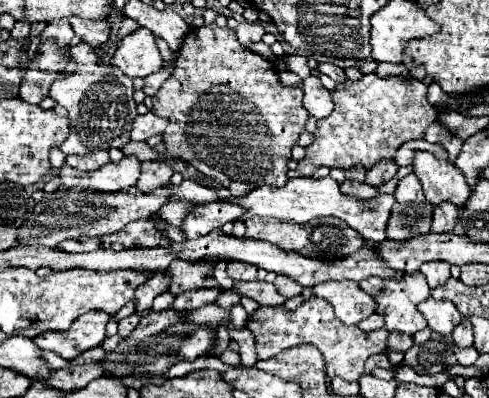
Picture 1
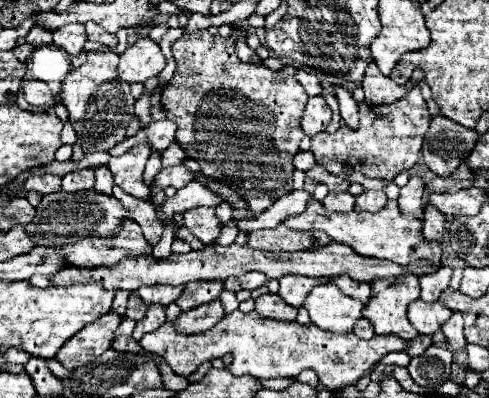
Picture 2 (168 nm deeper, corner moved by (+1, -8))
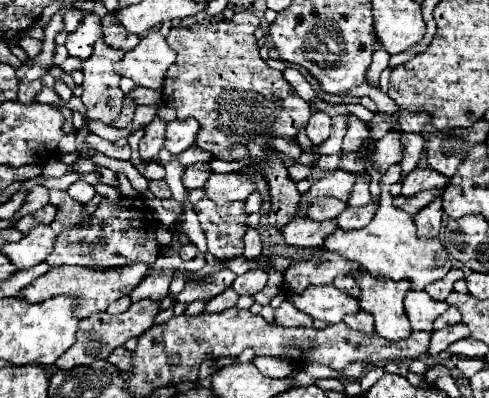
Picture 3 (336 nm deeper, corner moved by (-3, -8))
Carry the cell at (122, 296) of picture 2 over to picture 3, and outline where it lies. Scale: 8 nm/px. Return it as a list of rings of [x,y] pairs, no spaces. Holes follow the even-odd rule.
[[[122,296],[120,300],[112,302],[112,304],[106,308],[106,312],[108,312],[108,314],[122,314],[122,312],[126,312],[126,310],[128,310],[128,306],[130,306],[130,304],[132,304],[130,296]]]

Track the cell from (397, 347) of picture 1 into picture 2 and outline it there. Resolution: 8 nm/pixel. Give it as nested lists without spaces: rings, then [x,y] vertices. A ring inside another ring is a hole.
[[[418,336],[416,340],[412,340],[412,348],[408,348],[408,356],[412,356],[412,358],[416,358],[416,356],[420,356],[420,352],[424,352],[428,346],[432,344],[432,336]]]

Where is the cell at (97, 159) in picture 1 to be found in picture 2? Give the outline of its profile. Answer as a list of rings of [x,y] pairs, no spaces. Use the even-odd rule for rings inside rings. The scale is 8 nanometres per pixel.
[[[84,168],[62,178],[62,192],[80,192],[90,190],[94,186],[94,170]]]

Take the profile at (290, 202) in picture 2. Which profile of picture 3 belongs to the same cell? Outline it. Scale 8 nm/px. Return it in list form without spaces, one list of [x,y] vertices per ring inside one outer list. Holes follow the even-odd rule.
[[[336,170],[332,174],[326,174],[324,178],[316,180],[306,194],[302,194],[300,212],[296,212],[294,218],[306,218],[308,216],[308,206],[314,200],[324,198],[324,196],[334,196],[334,198],[346,202],[348,196],[350,196],[350,192],[352,192],[352,184],[354,184],[354,174],[350,174],[350,172]]]

